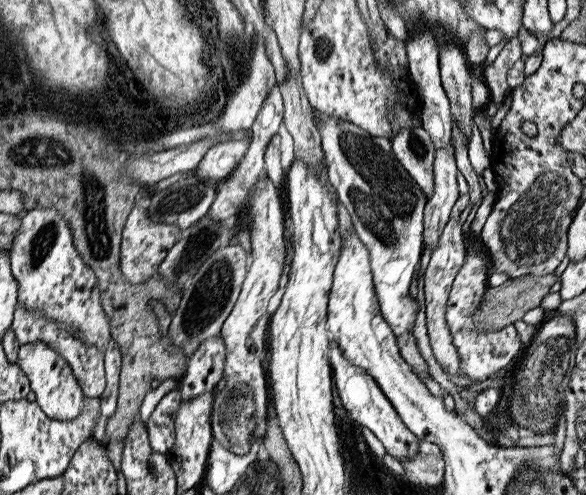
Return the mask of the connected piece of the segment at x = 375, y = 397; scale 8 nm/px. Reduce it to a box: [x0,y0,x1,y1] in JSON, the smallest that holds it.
[328,341,420,463]

